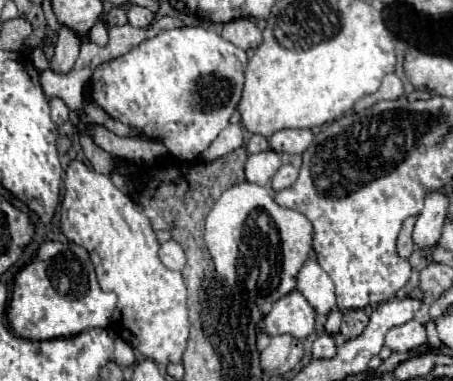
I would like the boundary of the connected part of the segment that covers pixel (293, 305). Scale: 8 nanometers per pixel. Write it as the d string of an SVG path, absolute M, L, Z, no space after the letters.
M295 289L273 303L271 311L257 323L257 333L267 335L291 335L305 339L315 331L315 313L305 297Z

